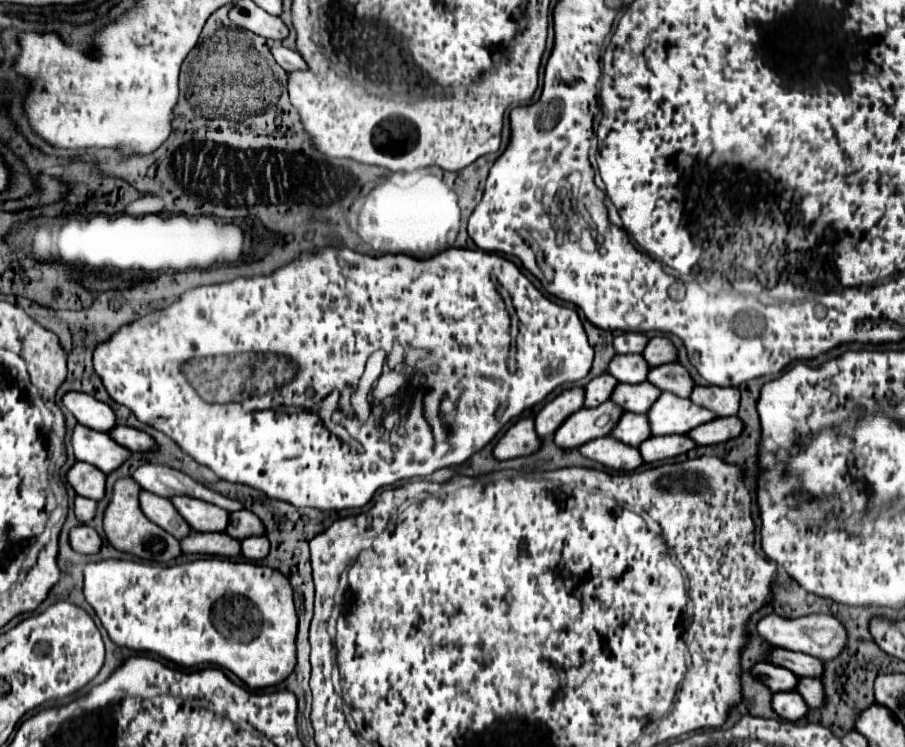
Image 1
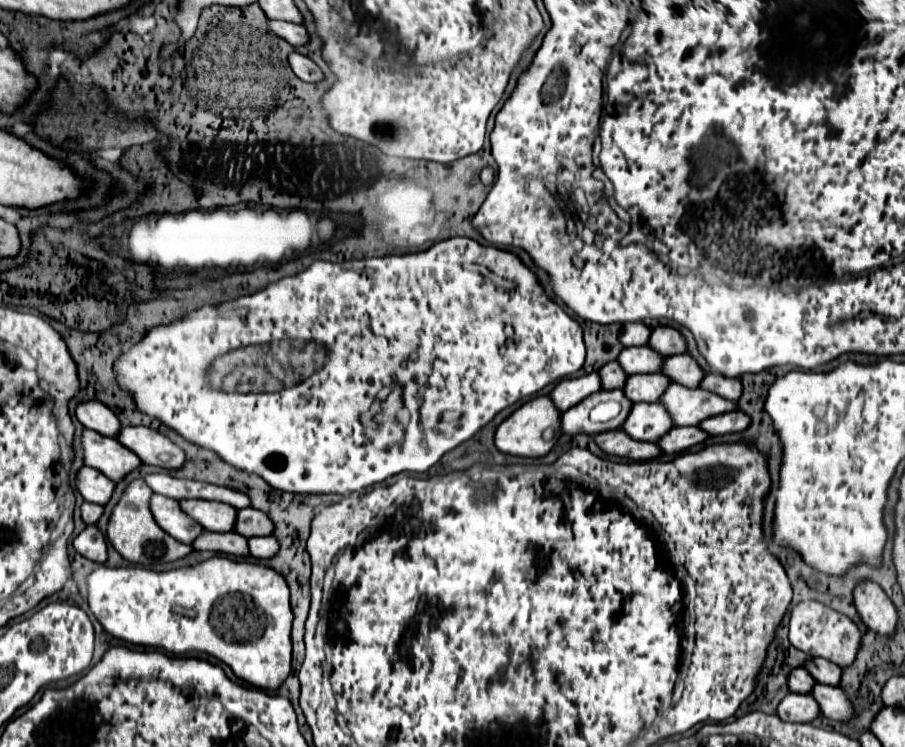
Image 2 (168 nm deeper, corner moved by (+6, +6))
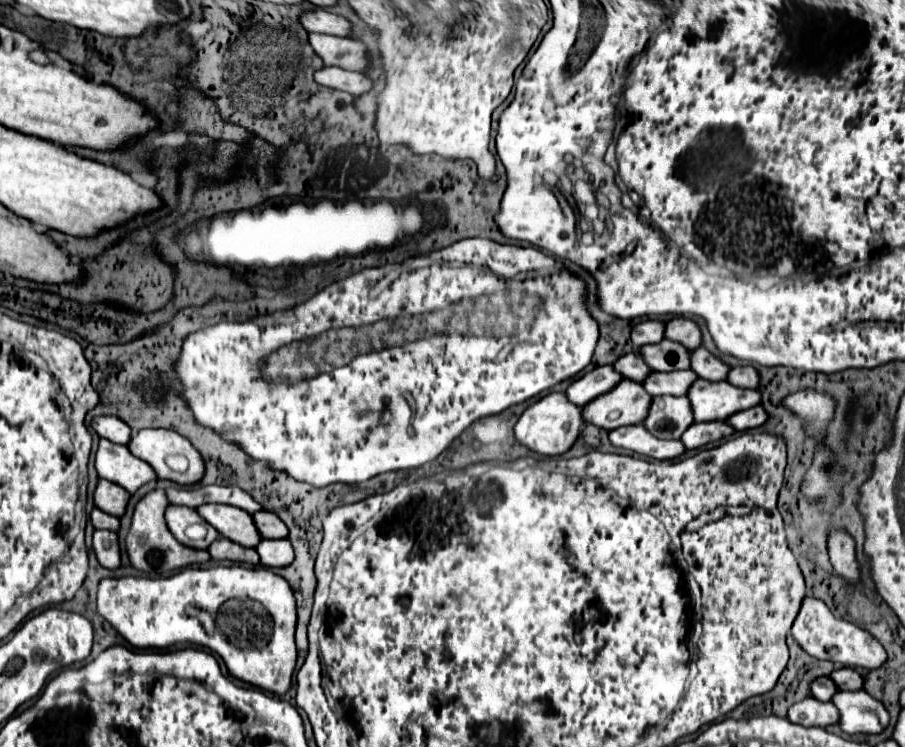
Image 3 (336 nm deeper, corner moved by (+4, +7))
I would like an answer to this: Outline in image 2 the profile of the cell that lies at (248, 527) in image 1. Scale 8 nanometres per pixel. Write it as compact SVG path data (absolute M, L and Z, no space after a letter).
M247 507L247 509L241 509L237 513L237 525L235 525L235 531L243 537L263 537L263 535L271 535L273 533L273 521L253 509L253 507Z

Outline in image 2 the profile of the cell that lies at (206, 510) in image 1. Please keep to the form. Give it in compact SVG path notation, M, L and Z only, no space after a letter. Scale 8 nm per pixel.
M185 499L185 501L181 501L181 509L185 513L189 513L189 517L193 517L207 531L229 533L235 529L237 509L227 505L227 503L203 501L203 499Z

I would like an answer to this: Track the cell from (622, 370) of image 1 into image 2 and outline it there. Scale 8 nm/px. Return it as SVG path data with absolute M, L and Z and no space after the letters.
M649 345L643 347L627 347L621 351L617 357L625 373L635 375L635 373L657 373L663 367L665 357L653 351Z

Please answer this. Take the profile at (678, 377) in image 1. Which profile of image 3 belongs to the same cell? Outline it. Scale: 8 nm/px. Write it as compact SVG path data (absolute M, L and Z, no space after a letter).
M699 346L697 350L691 352L691 370L703 380L719 382L719 380L725 380L729 366L723 364L721 360L717 360L707 348Z

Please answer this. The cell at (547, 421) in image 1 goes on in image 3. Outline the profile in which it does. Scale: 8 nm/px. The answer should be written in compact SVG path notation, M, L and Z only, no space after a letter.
M599 366L587 372L585 376L581 376L579 380L571 382L565 394L575 406L583 406L593 398L601 396L603 392L609 392L619 380L621 380L621 374L617 374L613 366Z

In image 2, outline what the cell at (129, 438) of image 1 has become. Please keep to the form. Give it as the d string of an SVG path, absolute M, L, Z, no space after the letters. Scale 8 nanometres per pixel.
M123 427L117 439L147 465L163 469L181 469L185 465L185 451L155 429Z

